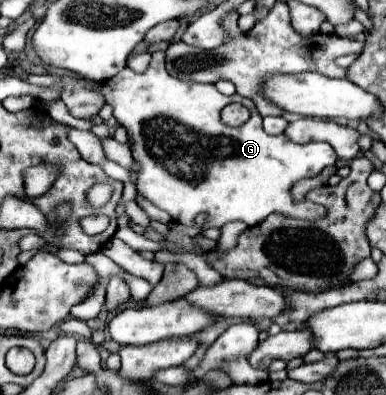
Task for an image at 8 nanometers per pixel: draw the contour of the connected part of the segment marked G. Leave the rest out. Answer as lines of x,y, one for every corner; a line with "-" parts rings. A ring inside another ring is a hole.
153,53
151,67
145,73
135,73
129,67
119,71
119,75
95,83
95,87
103,93
105,101
113,107
115,119
127,129
133,159
139,163
137,171
137,191
155,203
155,207
167,211
175,223
193,225
199,213
207,213
209,221
203,229
223,227
229,221
243,221
249,227
259,225
267,215
281,213
291,219
317,221
327,215
323,205
315,205
309,201
295,201
291,197
291,187
301,181
321,173
323,167
335,165
337,155
329,143
305,143
299,145
287,135
267,135
261,125
261,115
255,109
251,99
241,95
221,95
215,85
207,83
187,83
171,77
165,71
163,53
-
229,103
245,103
251,117
241,127
229,127
221,121
221,109

